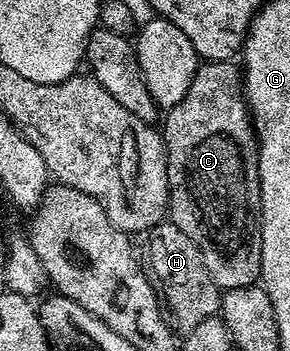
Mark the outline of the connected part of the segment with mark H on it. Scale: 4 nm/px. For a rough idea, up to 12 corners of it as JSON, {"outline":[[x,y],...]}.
{"outline":[[170,221],[148,237],[147,273],[182,334],[218,316],[222,290]]}

